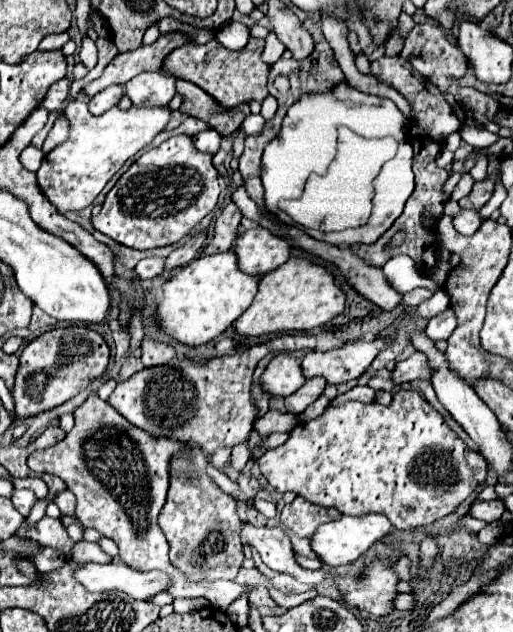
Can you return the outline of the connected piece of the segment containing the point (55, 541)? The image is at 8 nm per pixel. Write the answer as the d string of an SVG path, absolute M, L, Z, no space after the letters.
M44 516L34 528L20 526L18 536L22 536L22 538L34 538L34 540L38 540L42 546L52 546L52 548L56 548L56 550L68 552L68 550L72 550L74 542L68 538L66 528L60 526L60 524L62 524L60 520Z

